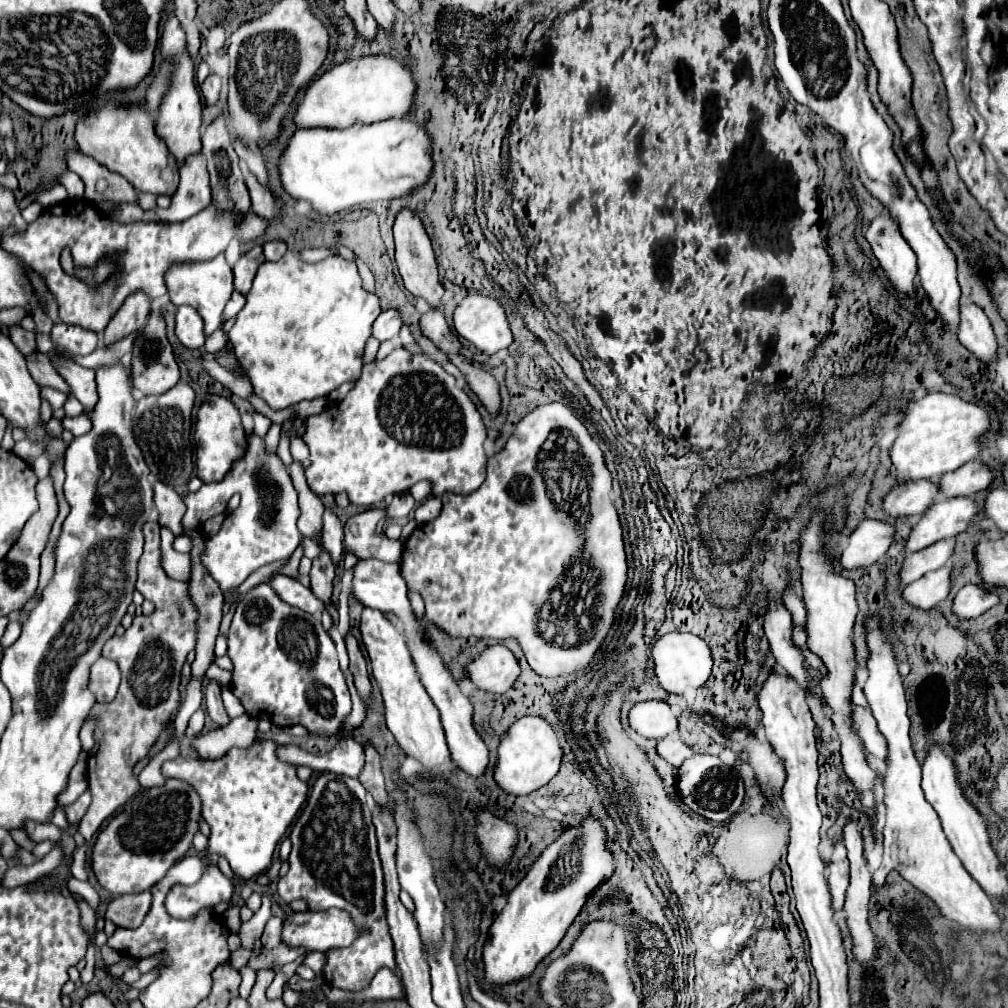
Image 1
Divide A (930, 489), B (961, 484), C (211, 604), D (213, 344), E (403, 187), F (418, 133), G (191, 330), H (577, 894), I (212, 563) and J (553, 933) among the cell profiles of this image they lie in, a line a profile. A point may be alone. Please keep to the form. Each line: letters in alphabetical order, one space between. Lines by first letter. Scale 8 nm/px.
A
B
C
D
E F
G
H J
I

